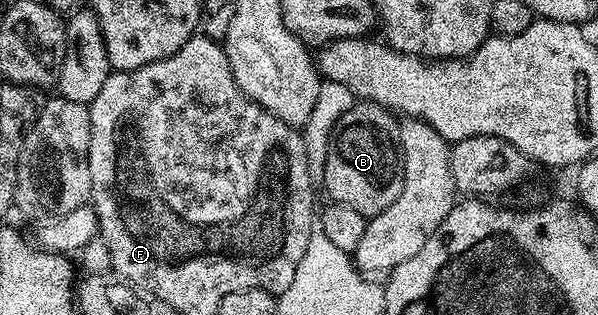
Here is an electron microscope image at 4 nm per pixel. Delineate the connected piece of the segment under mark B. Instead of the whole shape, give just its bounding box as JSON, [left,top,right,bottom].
[321,101,403,217]

